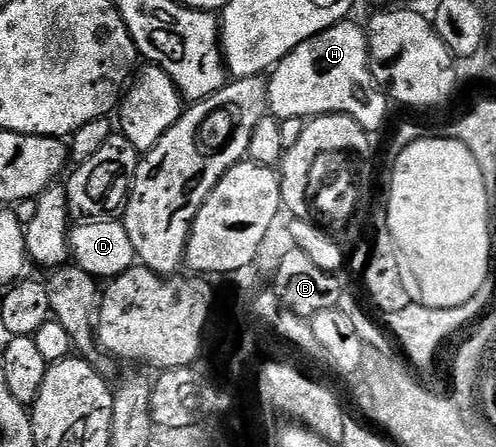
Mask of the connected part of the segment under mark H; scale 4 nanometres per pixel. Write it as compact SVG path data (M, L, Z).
M353 20L337 22L331 28L311 36L295 48L268 75L269 114L278 120L310 120L324 114L354 113L353 99L360 96L371 78L369 40Z

